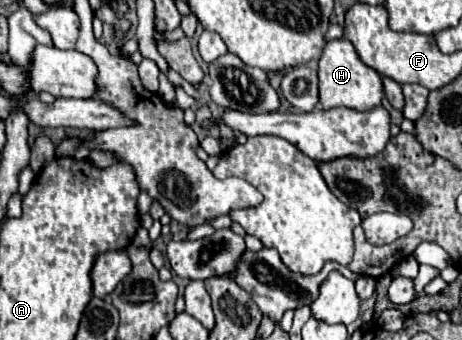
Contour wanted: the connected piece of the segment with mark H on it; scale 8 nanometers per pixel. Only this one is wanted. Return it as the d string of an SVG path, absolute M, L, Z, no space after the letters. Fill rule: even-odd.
M338 38L338 40L330 40L324 46L322 58L320 58L320 104L322 108L330 108L330 106L350 106L354 110L370 110L374 106L380 106L382 98L384 98L384 90L382 90L382 76L366 66L354 44L346 38Z

